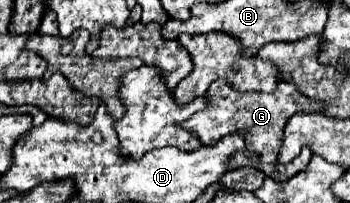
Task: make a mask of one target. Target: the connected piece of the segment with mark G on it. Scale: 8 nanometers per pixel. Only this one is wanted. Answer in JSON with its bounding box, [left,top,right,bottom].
[181,79,321,181]

